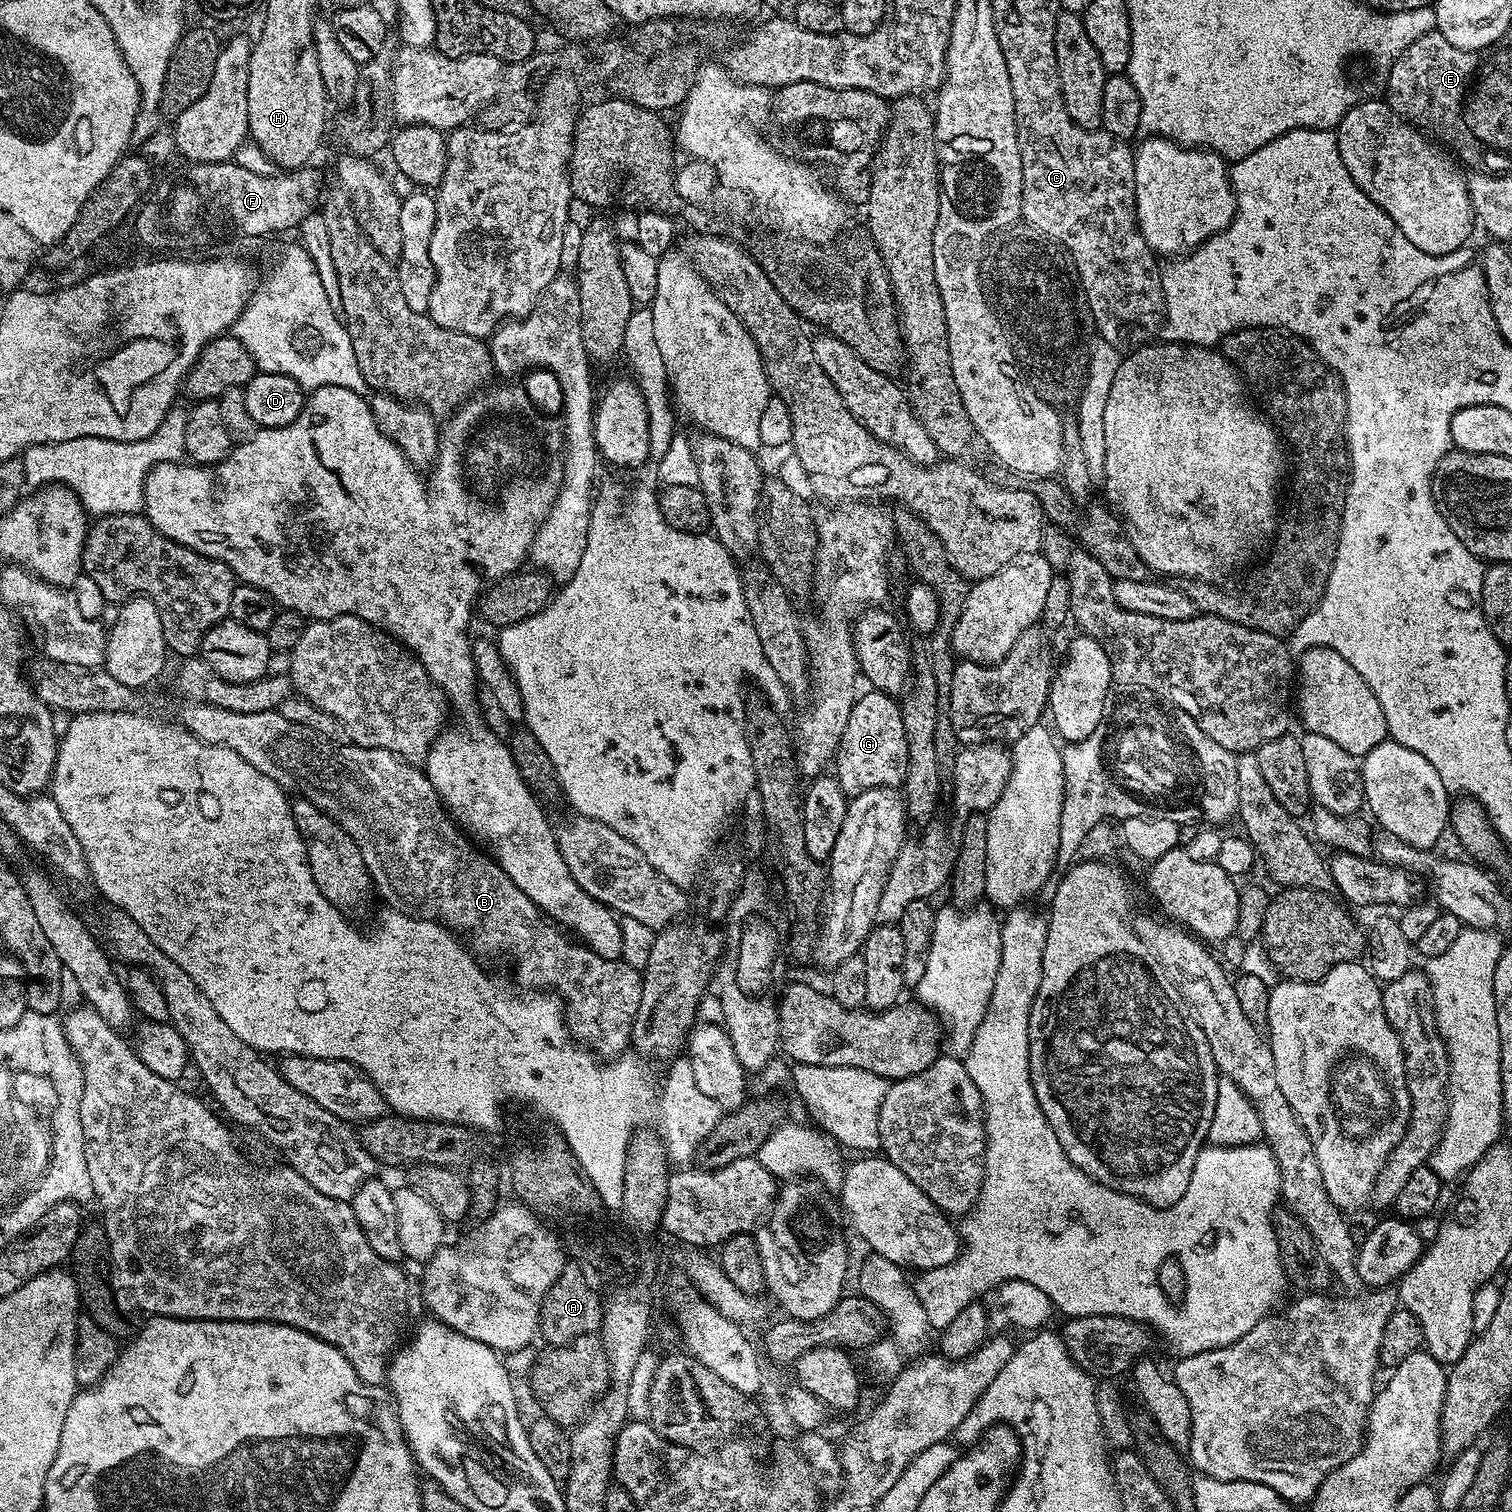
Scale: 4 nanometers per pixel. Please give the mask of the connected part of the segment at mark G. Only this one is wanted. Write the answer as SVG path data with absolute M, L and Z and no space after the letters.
M868 690L868 693L857 699L850 710L850 722L846 722L846 734L842 734L842 742L834 757L834 775L842 786L844 795L851 798L861 796L866 790L875 788L899 789L907 774L907 734L903 728L901 705L893 697L884 692Z

